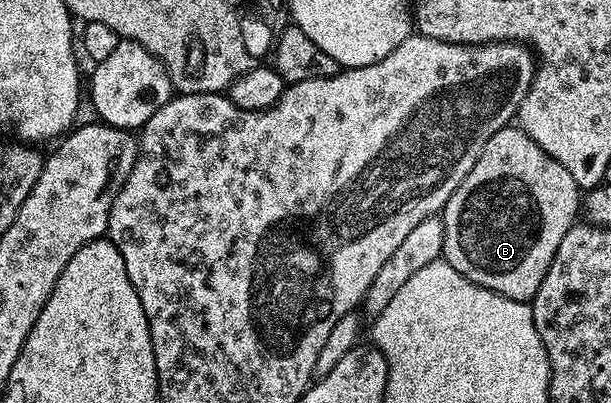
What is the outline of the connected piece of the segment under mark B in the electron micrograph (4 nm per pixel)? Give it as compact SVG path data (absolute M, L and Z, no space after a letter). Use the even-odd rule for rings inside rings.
M508 125L485 141L485 149L481 149L473 169L469 169L465 181L457 185L443 207L445 245L442 258L469 281L493 293L501 293L501 297L528 302L534 299L537 289L541 289L541 281L545 281L545 273L549 273L561 237L575 226L575 214L580 211L581 188L577 181L573 181L569 169L553 161L553 157L549 157L549 153L545 153L545 149L541 149L541 145L537 145L537 141L530 139L520 127Z

